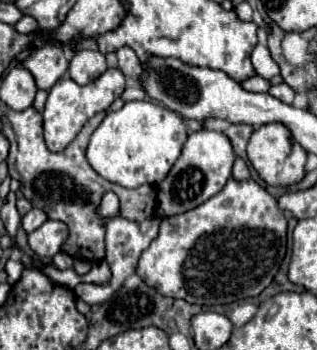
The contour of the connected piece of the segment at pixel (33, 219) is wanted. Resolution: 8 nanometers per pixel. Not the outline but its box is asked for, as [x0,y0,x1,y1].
[21,207,47,233]

